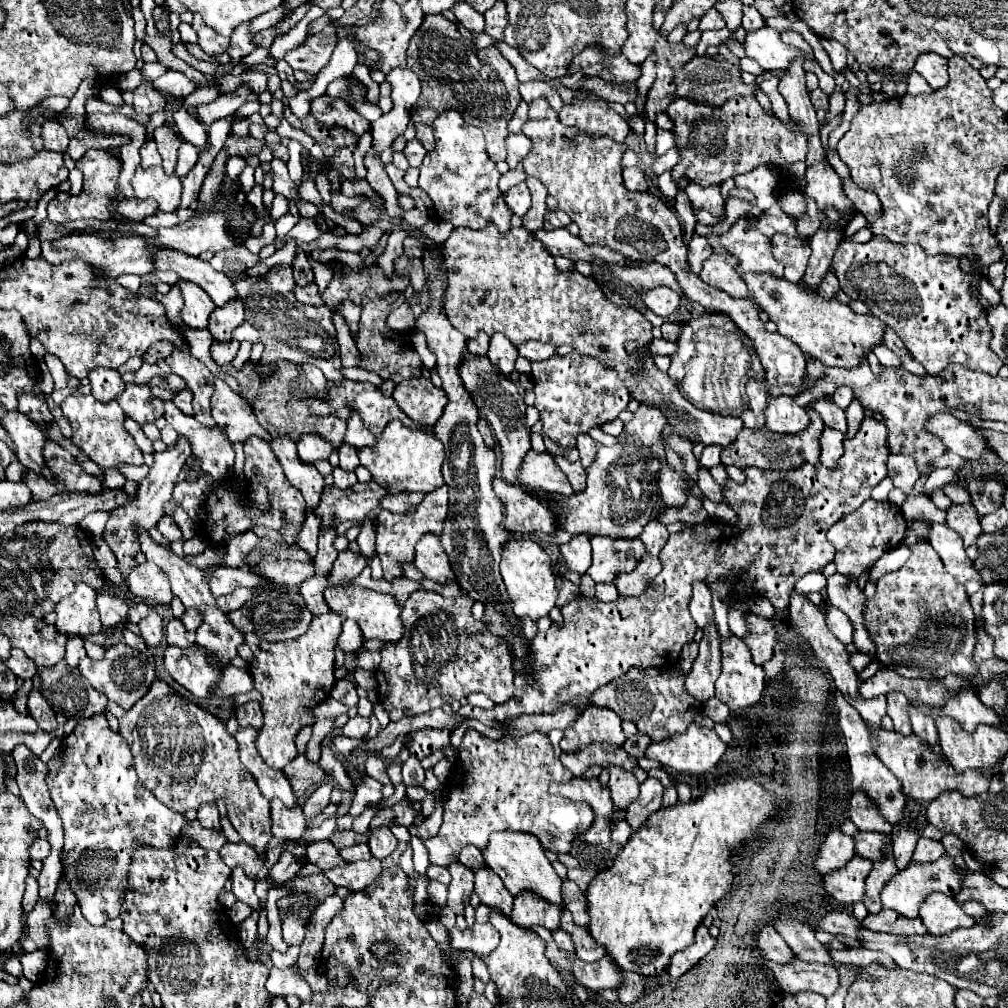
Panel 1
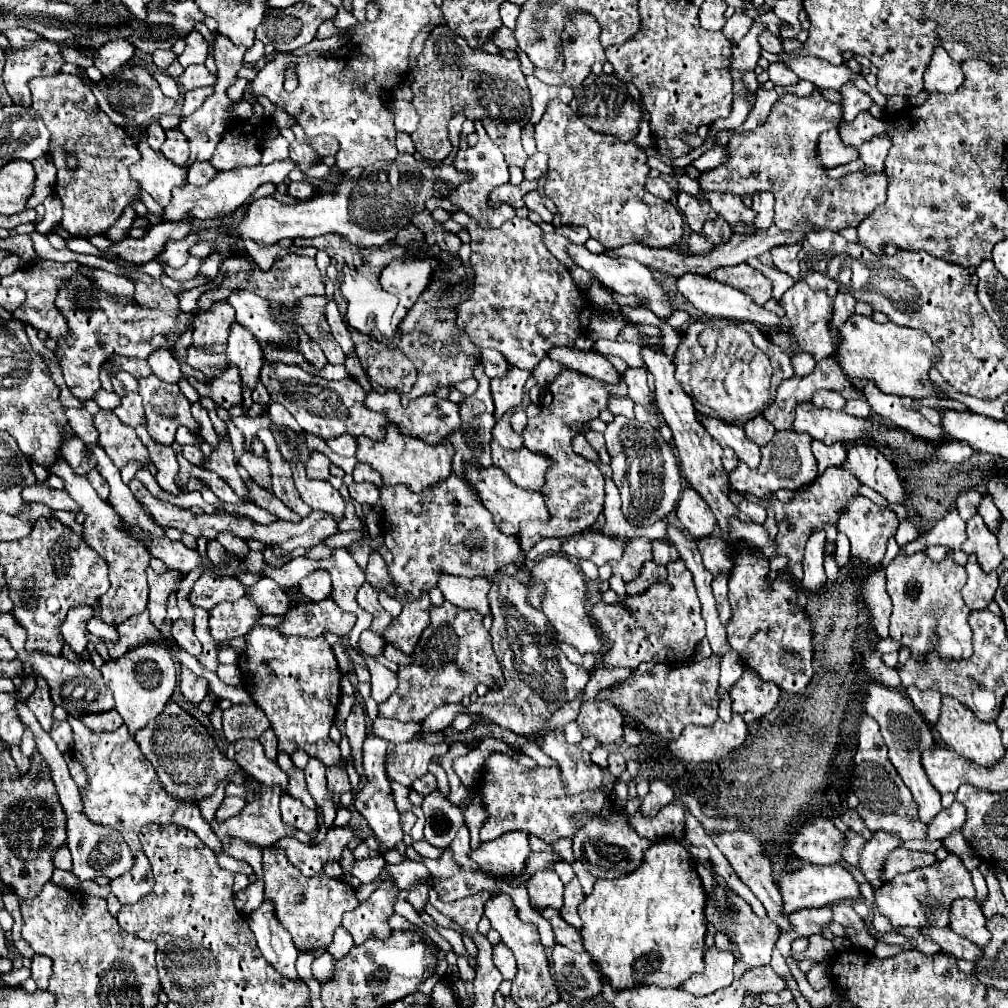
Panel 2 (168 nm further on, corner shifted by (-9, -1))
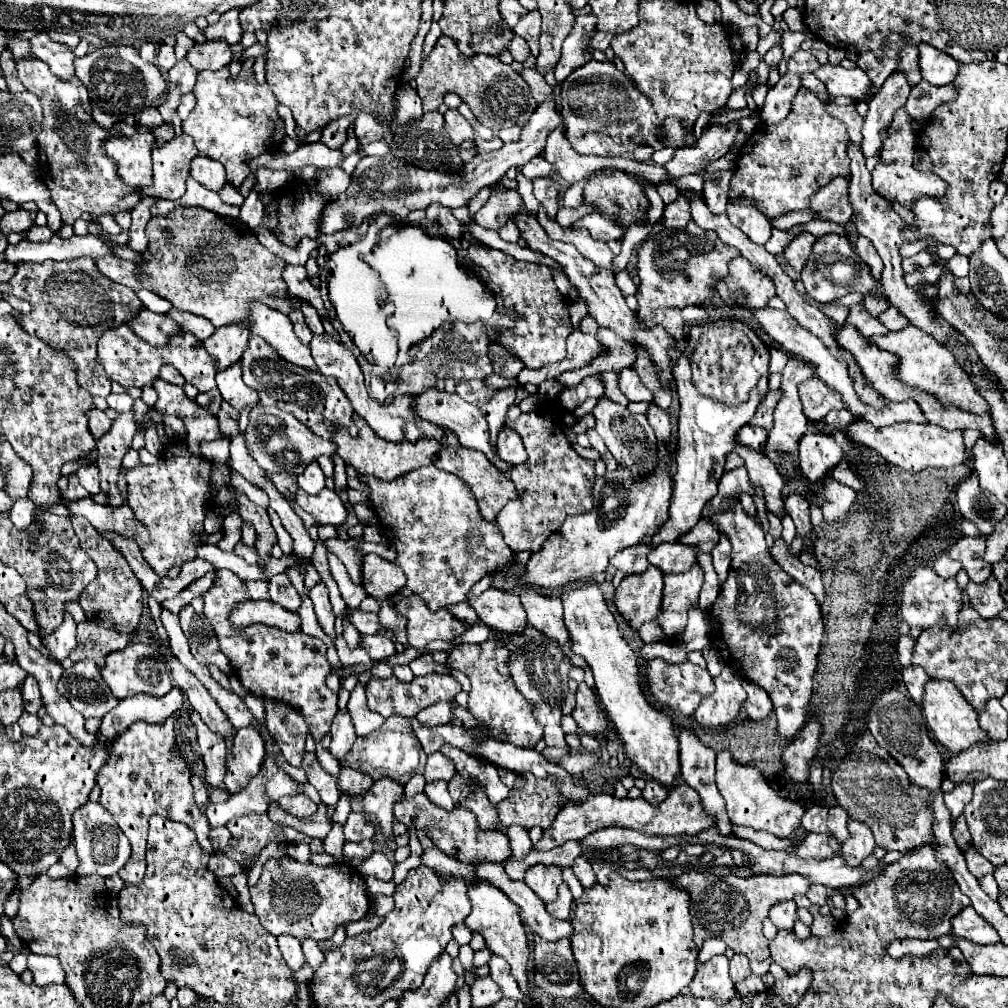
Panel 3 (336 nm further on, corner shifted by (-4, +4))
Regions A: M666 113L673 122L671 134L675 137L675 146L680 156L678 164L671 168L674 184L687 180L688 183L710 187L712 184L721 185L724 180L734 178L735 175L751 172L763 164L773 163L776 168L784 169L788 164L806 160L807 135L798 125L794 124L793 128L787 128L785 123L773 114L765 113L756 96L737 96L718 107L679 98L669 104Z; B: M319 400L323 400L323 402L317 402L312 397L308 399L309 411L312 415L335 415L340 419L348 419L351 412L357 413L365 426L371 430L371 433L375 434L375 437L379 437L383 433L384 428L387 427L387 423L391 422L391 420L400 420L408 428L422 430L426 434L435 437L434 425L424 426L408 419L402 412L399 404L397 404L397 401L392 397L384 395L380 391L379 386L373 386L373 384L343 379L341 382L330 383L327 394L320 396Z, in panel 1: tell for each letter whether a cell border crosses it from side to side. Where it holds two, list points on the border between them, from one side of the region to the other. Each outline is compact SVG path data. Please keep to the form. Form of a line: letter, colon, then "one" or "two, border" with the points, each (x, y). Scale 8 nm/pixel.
A: one
B: one

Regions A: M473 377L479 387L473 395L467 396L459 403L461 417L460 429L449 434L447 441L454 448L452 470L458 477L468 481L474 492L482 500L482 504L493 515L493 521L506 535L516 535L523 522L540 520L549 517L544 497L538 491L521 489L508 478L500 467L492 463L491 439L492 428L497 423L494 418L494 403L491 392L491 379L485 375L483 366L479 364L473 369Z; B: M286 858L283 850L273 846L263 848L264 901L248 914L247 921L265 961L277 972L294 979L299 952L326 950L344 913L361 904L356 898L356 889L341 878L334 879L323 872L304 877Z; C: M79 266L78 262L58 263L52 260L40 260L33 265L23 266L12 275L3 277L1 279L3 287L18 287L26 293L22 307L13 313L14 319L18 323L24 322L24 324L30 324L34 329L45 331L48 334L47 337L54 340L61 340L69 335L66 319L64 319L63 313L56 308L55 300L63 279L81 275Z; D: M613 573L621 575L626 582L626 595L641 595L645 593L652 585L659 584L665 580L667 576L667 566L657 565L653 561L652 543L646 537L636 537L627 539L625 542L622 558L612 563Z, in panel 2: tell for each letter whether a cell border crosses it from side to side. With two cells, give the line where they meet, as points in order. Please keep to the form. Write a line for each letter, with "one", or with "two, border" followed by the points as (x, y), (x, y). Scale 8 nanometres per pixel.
A: two, border (493, 464), (477, 467), (474, 464), (467, 463), (463, 467), (464, 477)
B: two, border (264, 900), (266, 899), (271, 903), (277, 921), (291, 937), (291, 941), (299, 951)
C: one
D: two, border (652, 560), (648, 560), (643, 565), (640, 569), (640, 574), (636, 578), (626, 582)

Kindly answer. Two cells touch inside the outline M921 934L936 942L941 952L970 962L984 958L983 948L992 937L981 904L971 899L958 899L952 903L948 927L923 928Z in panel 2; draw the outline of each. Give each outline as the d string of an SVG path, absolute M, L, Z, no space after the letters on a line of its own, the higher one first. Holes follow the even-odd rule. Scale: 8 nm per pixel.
M975 900L954 901L951 905L949 926L953 933L969 939L979 947L987 946L992 937L981 904Z
M950 926L923 928L921 934L936 942L941 947L941 952L946 952L954 958L966 959L970 962L981 961L984 958L983 947L979 947L969 939L953 933Z

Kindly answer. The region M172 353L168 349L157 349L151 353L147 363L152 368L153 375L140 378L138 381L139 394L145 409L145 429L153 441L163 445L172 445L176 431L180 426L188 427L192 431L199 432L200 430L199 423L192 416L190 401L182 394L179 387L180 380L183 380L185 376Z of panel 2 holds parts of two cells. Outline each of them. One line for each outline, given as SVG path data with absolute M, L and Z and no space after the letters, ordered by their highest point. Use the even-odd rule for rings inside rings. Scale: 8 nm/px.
M157 349L157 351L150 354L147 363L152 368L153 375L162 379L165 383L179 384L185 376L172 353L168 349Z
M156 375L140 378L138 384L139 394L145 409L145 429L153 441L163 445L172 445L176 431L180 426L185 426L192 431L199 432L200 426L195 421L195 417L192 416L190 401L182 394L179 384L165 383Z

